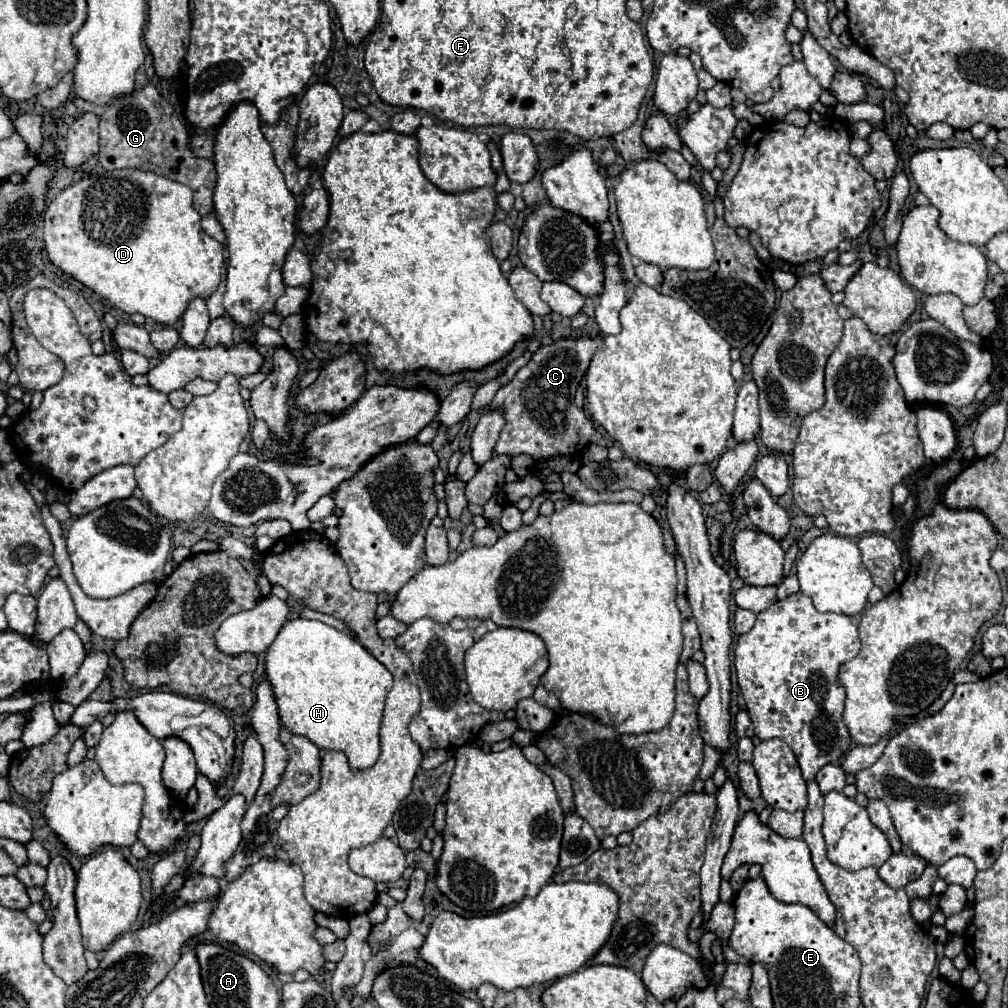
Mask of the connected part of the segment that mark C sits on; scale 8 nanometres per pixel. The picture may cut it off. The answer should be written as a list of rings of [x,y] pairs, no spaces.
[[[579,336],[579,338],[559,338],[549,346],[541,346],[529,360],[527,366],[523,366],[511,382],[507,382],[505,386],[501,386],[495,394],[495,398],[491,400],[491,408],[503,408],[505,410],[505,428],[501,430],[501,438],[495,446],[495,454],[509,454],[509,456],[517,456],[517,454],[529,454],[535,458],[535,462],[543,462],[551,456],[559,456],[559,454],[577,454],[581,452],[587,444],[595,442],[605,446],[603,436],[597,432],[595,424],[591,422],[591,418],[575,406],[575,390],[581,384],[581,378],[585,376],[585,372],[589,370],[591,358],[593,354],[603,346],[603,336]]]

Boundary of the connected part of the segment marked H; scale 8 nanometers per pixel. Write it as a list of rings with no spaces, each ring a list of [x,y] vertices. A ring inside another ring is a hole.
[[[287,620],[265,652],[265,674],[275,694],[281,724],[289,732],[309,738],[321,750],[345,752],[353,770],[365,770],[377,762],[381,752],[379,724],[385,708],[385,698],[393,686],[393,678],[389,670],[377,658],[373,658],[355,638],[317,620]]]

